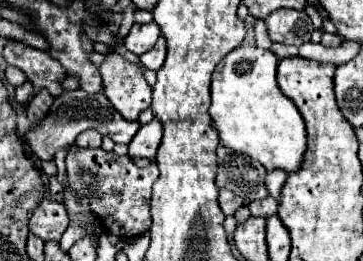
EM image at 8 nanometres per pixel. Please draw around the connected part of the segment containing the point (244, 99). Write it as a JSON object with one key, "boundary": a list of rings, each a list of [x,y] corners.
{"boundary":[[[247,45],[233,49],[213,71],[213,81],[211,81],[213,103],[211,103],[209,115],[215,123],[215,129],[219,131],[221,143],[225,147],[245,153],[249,157],[255,157],[269,173],[281,169],[291,175],[291,173],[295,173],[295,169],[299,169],[299,165],[303,165],[303,151],[307,151],[307,127],[305,127],[305,121],[303,121],[299,109],[295,107],[295,103],[283,95],[283,91],[279,89],[279,85],[275,81],[273,65],[277,65],[277,63],[279,63],[279,59],[267,49],[247,47]]]}

